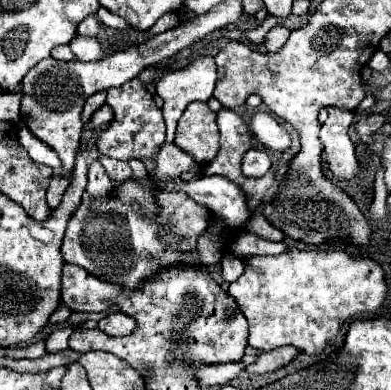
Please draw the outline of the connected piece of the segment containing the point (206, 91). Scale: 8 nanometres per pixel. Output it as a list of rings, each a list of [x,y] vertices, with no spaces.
[[[188,64],[186,68],[168,72],[156,84],[156,94],[164,100],[162,112],[166,120],[166,142],[174,142],[176,124],[194,100],[208,102],[214,92],[216,72],[204,72],[202,64]]]

